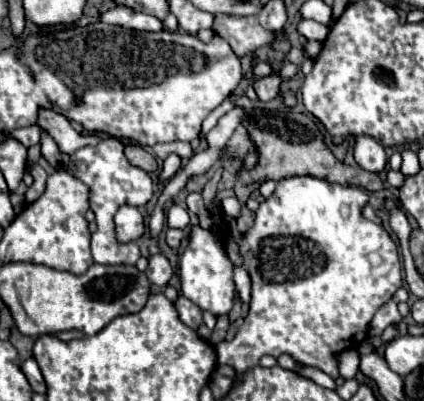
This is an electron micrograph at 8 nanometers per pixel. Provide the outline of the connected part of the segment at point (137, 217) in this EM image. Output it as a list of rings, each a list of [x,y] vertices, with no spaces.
[[[123,205],[117,215],[115,215],[115,229],[117,229],[117,239],[121,243],[129,243],[139,239],[145,233],[145,221],[143,215],[139,213],[137,207]]]

